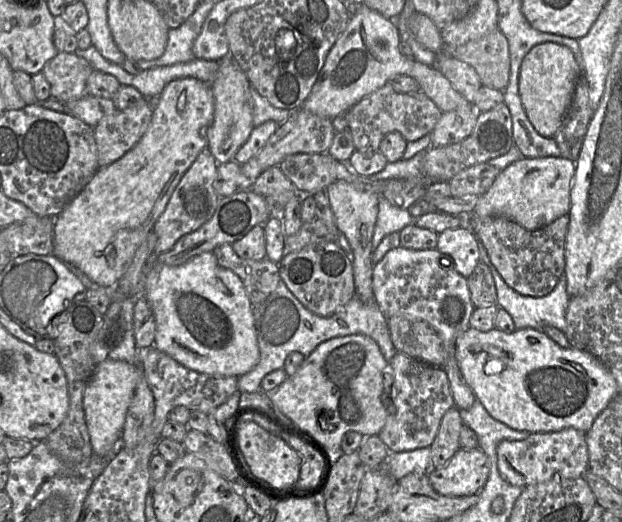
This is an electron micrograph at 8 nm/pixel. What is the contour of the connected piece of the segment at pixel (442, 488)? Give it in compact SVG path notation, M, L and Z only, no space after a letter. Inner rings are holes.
M458 449L441 468L430 469L429 481L433 489L446 496L478 494L490 472L490 462L483 450Z

